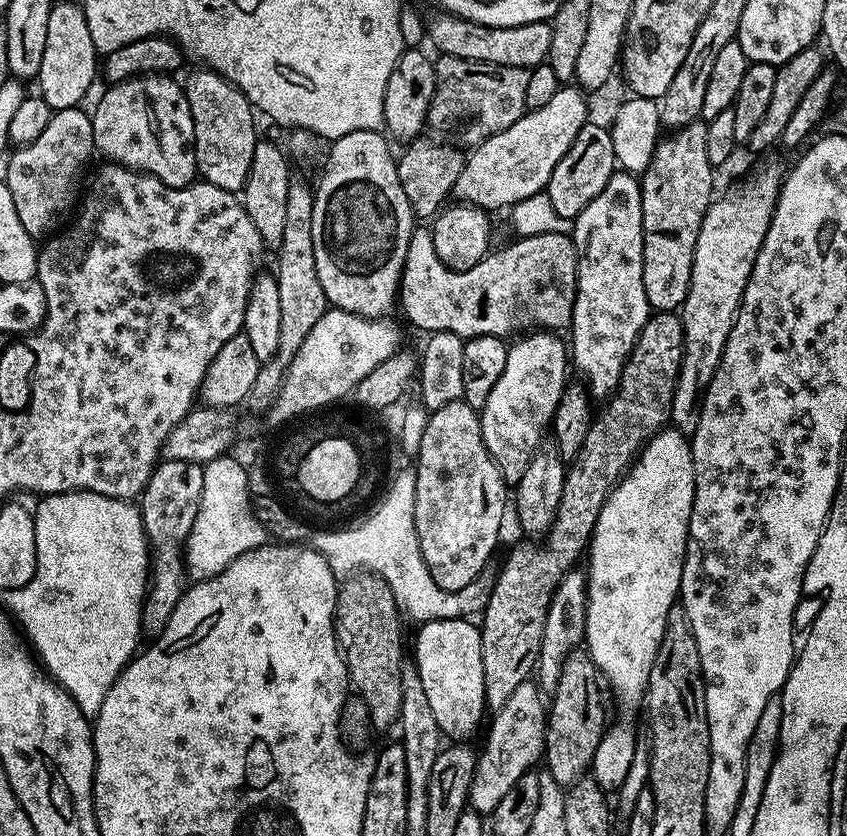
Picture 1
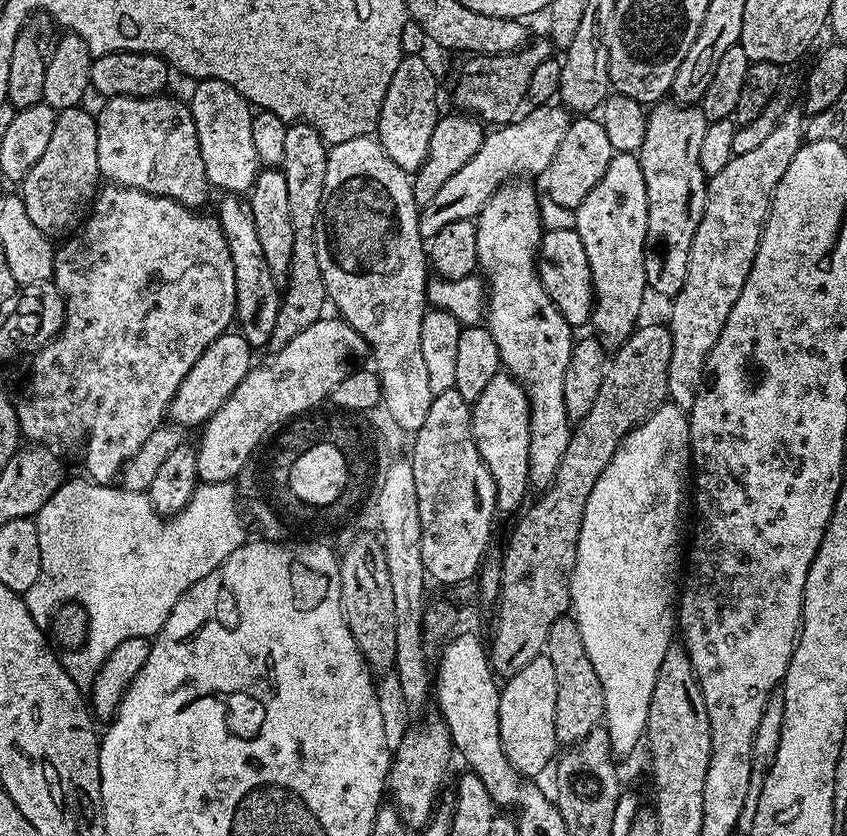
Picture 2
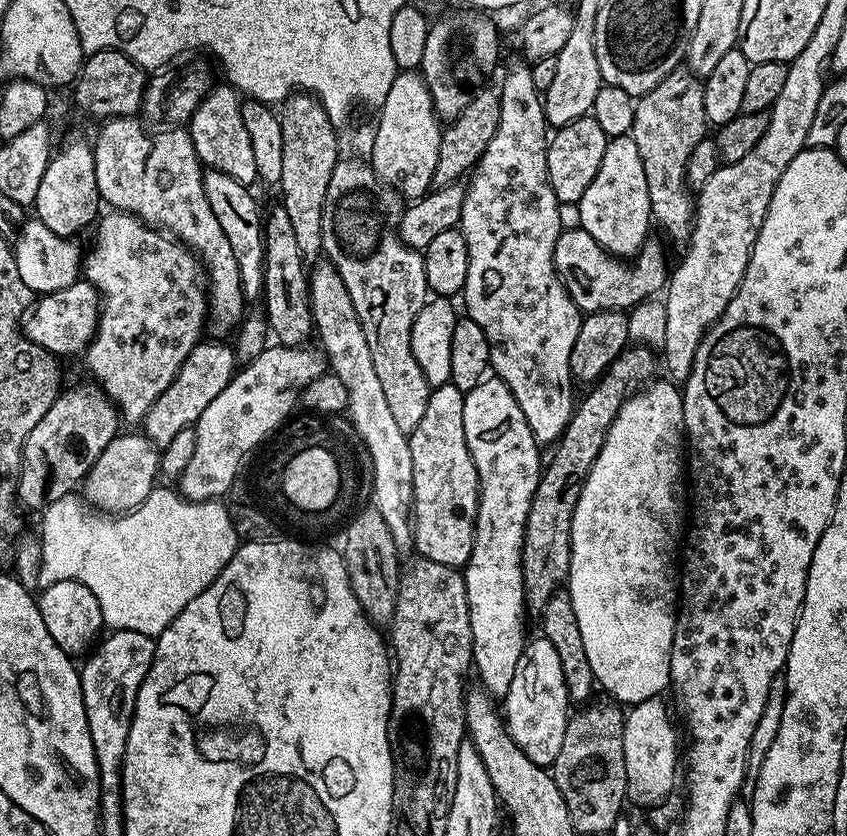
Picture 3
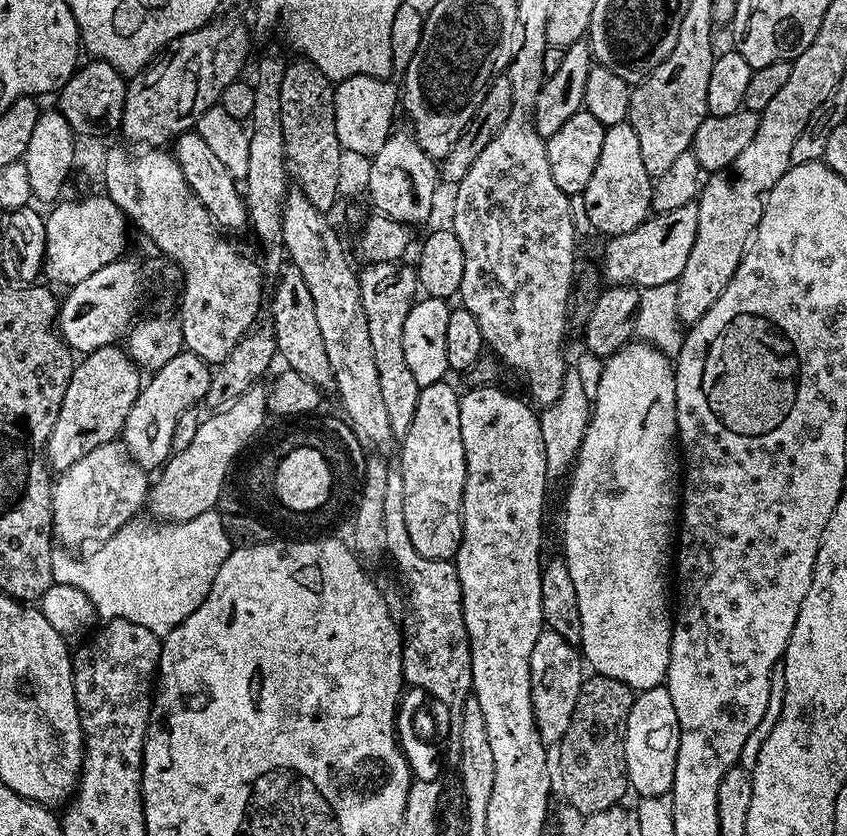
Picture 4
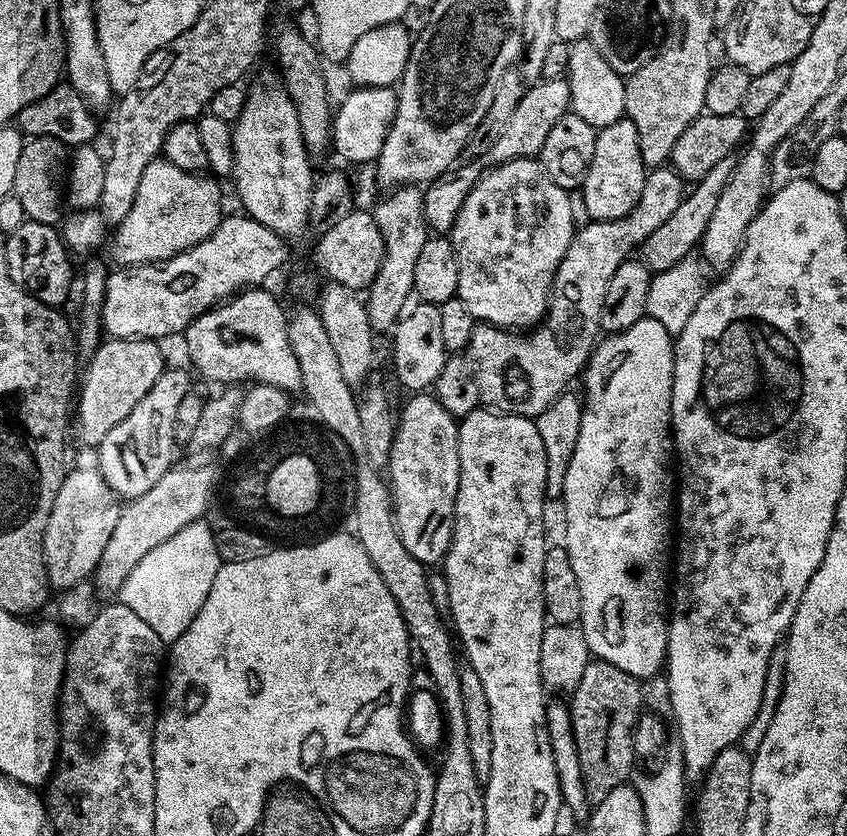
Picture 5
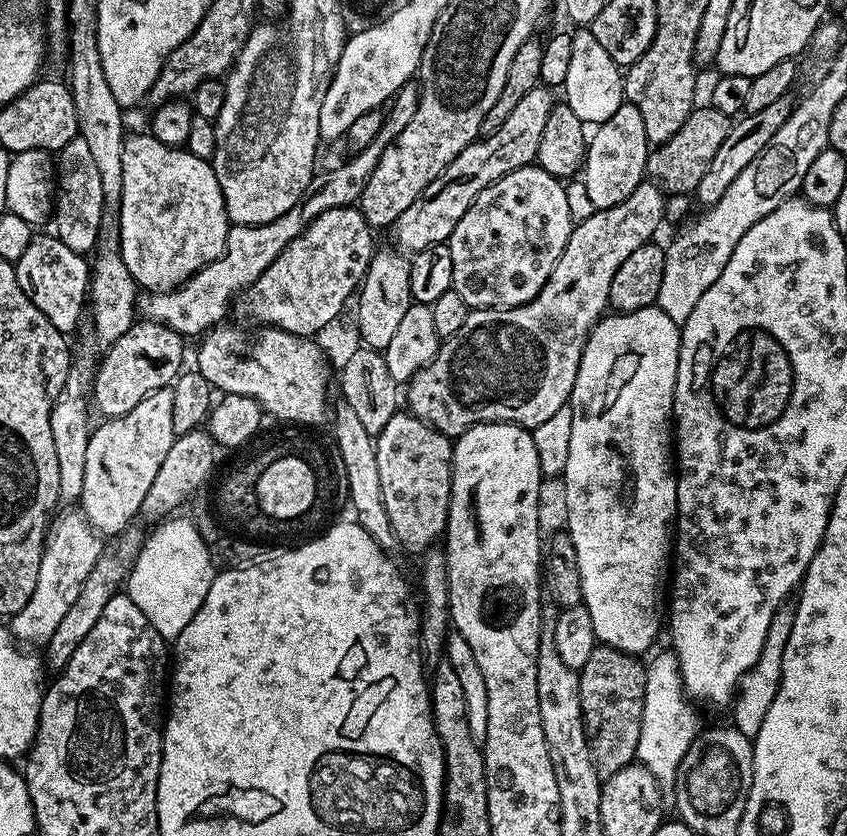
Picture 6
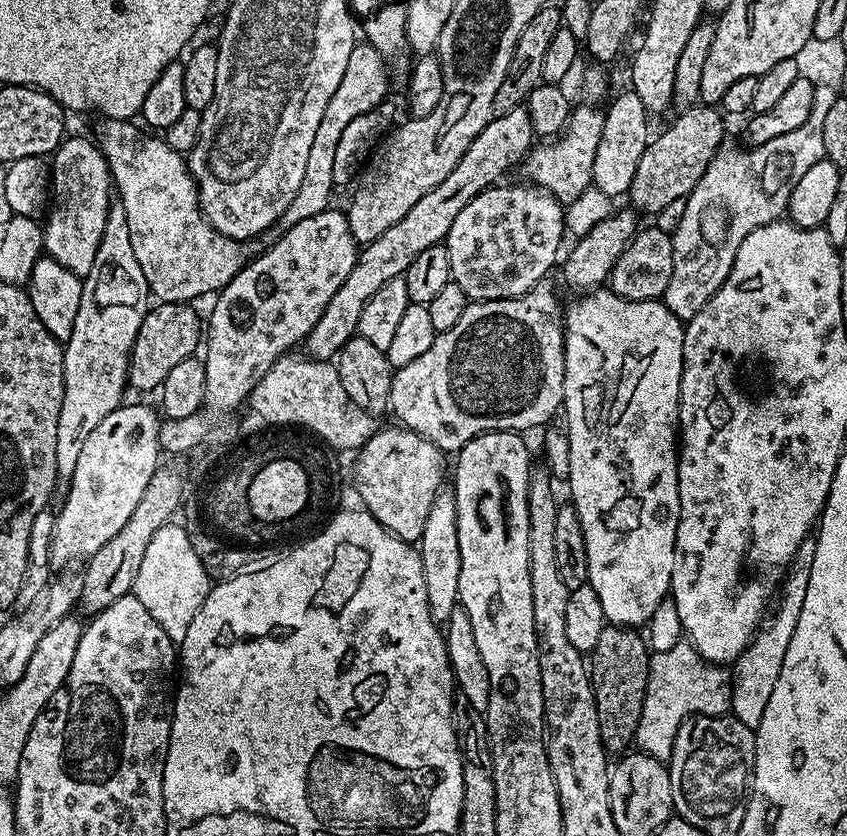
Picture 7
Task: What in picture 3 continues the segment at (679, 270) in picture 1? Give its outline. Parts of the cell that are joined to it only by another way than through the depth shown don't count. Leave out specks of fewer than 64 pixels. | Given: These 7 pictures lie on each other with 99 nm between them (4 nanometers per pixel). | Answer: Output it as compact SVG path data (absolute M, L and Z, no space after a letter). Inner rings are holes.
M687 70L670 73L654 90L635 101L633 124L630 131L634 146L642 157L646 170L646 190L650 190L652 219L679 246L687 245L692 234L694 200L688 187L688 159L694 146L705 139L710 125L702 106L704 86L701 77Z

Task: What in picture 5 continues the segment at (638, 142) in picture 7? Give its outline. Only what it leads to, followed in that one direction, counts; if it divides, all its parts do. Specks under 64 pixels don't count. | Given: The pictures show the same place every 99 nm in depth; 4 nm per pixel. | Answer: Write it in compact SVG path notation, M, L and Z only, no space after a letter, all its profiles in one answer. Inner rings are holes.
M621 118L599 129L594 142L594 158L590 158L590 170L582 185L589 217L592 220L617 220L628 216L642 194L645 175L646 165L638 150L638 130L634 130L634 122Z

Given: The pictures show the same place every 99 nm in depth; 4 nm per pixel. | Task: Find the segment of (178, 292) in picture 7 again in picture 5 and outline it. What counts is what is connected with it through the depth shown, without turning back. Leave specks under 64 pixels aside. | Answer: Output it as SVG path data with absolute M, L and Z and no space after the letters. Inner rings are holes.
M157 158L142 170L134 206L119 224L116 256L121 265L156 264L193 248L214 232L224 217L221 184L215 177L182 170L174 162Z

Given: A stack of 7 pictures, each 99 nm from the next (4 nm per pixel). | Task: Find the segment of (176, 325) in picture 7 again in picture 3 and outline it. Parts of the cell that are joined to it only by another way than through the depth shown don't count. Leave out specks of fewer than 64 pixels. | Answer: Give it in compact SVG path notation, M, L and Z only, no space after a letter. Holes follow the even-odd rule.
M95 382L65 387L42 414L42 422L30 430L22 450L15 499L28 508L43 510L58 498L73 495L106 446L118 435L122 417L107 392Z

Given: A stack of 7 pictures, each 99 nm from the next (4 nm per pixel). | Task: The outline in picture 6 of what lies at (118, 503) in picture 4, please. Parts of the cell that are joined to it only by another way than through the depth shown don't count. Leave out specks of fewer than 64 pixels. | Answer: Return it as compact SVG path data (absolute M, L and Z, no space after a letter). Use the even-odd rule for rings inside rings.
M62 512L51 521L47 529L34 594L30 594L30 602L26 602L26 606L22 606L22 610L10 618L13 633L18 634L19 639L28 646L47 645L54 630L58 630L62 618L66 618L70 606L74 606L74 598L78 598L82 582L86 582L90 570L94 570L94 562L98 562L100 551L104 549L105 541L101 533L88 523L83 512Z

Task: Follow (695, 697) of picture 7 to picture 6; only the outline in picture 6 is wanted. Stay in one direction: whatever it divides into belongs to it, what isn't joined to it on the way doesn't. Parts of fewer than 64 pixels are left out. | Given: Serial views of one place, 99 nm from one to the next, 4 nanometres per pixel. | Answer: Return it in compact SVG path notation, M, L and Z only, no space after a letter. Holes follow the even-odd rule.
M662 650L656 653L652 660L647 663L646 698L643 699L642 729L639 734L638 750L636 751L637 763L650 770L658 782L659 790L666 798L675 795L678 767L681 766L682 758L692 745L693 739L699 735L702 723L692 708L693 703L689 700L681 680L680 663L676 653L671 650Z

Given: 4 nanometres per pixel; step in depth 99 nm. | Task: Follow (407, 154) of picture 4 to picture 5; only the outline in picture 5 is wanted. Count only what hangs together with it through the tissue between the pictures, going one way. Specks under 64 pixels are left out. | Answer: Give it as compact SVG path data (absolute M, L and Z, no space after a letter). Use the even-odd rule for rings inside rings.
M414 184L396 186L389 192L392 192L389 196L381 195L371 210L384 243L382 264L378 266L374 282L366 289L368 321L376 334L384 331L387 333L409 307L408 295L411 297L414 292L414 269L422 246L426 246L430 235L424 218L424 192Z

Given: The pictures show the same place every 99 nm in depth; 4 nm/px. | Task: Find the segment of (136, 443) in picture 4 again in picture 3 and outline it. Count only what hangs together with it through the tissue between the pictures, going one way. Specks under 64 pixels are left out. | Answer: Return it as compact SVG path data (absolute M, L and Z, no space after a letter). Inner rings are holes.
M216 338L209 341L209 344L198 343L194 346L194 350L190 350L174 382L170 382L170 386L162 390L154 406L150 406L150 410L143 418L143 435L148 436L150 442L156 444L157 449L163 450L166 446L170 446L170 441L174 438L174 434L178 434L178 430L193 427L196 419L202 414L202 410L206 410L206 406L210 406L210 402L214 402L214 398L218 398L218 394L226 390L226 386L238 371L238 361L233 345Z

